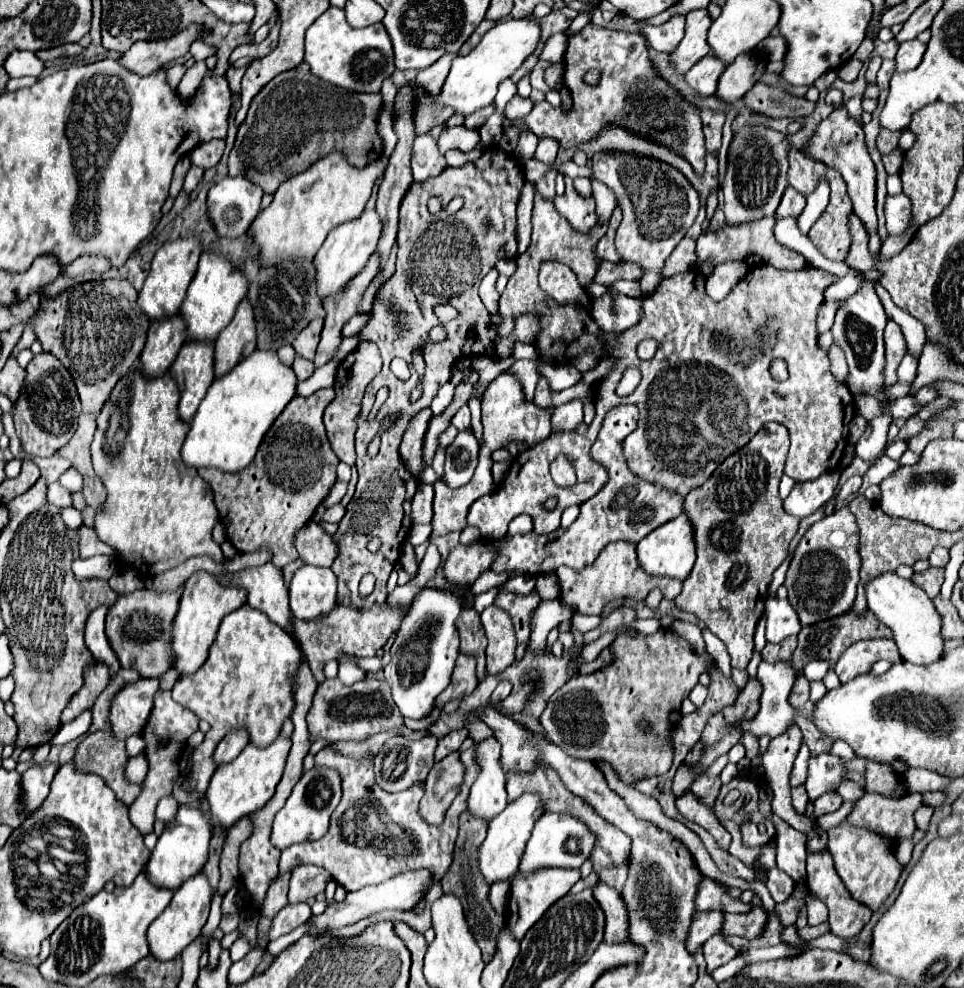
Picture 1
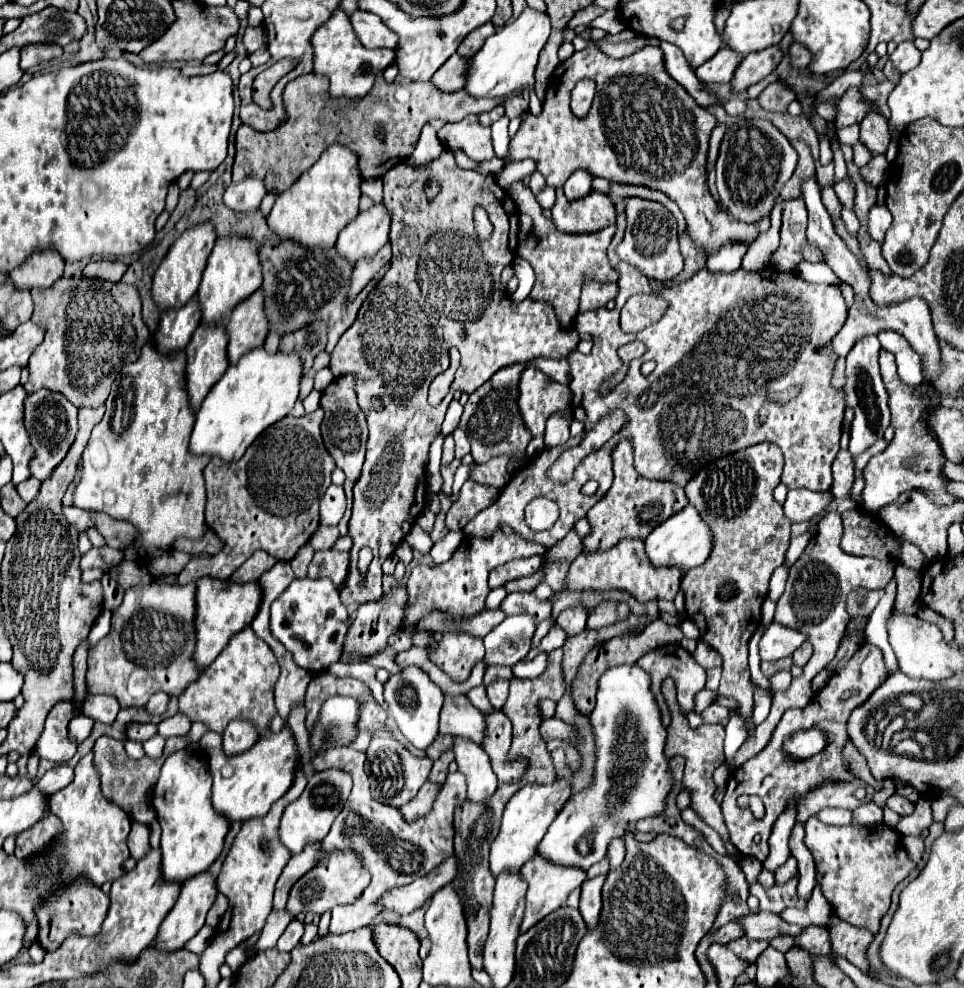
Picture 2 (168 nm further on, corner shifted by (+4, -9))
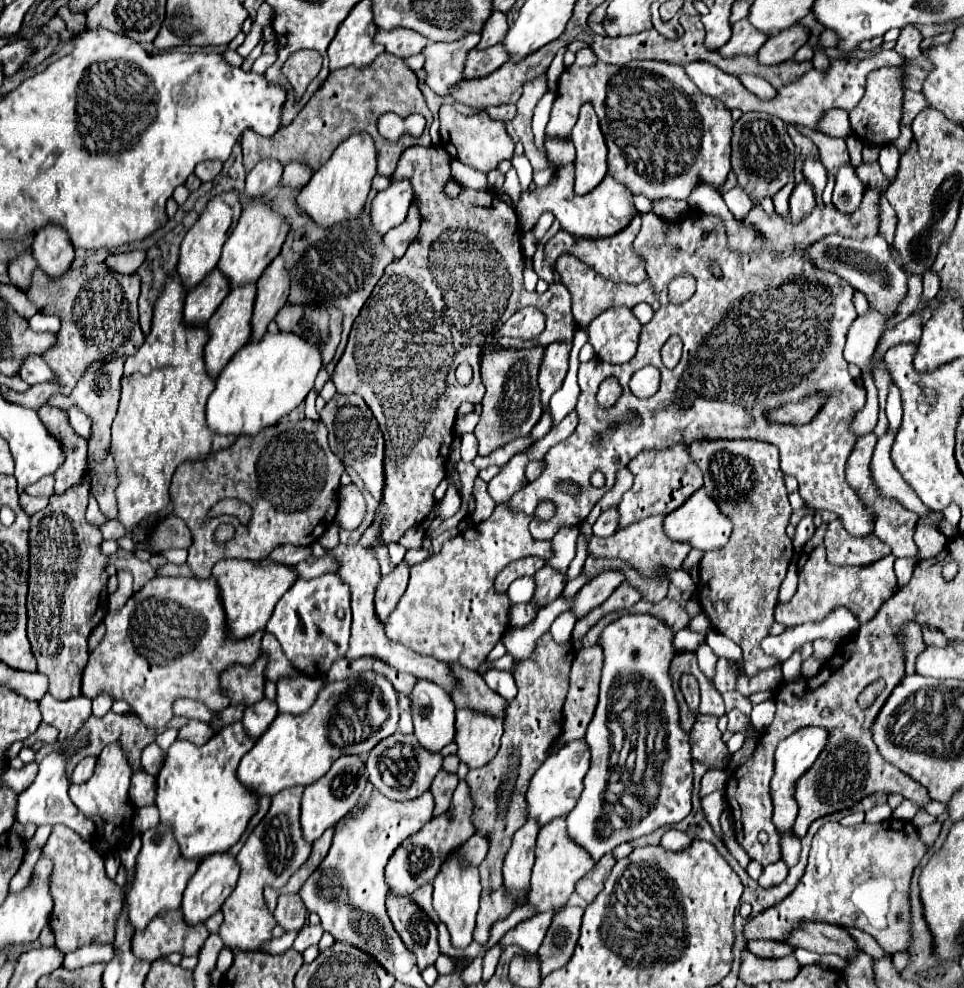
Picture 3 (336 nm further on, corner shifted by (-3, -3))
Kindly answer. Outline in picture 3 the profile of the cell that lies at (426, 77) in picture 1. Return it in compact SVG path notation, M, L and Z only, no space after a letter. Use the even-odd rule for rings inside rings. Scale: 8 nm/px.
M494 45L484 51L472 49L466 59L464 77L468 77L468 79L486 77L486 75L494 73L496 69L500 69L506 61L508 61L508 51L504 51L502 45Z

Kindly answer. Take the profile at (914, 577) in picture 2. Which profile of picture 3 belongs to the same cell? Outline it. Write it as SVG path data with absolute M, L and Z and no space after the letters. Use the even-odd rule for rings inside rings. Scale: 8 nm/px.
M910 621L904 625L902 633L902 645L904 645L905 674L912 675L916 672L915 663L918 655L924 651L924 641L922 641L922 631L920 625Z

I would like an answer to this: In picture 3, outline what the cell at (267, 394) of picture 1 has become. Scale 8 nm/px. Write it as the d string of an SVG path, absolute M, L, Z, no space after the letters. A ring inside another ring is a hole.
M266 333L264 339L248 343L234 353L216 381L216 389L208 397L208 427L222 435L256 435L266 425L294 411L312 391L322 355L316 347L292 333Z

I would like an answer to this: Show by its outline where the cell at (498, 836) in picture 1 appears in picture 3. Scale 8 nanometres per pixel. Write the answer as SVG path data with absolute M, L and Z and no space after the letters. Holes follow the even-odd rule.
M570 741L566 743L558 753L550 755L540 769L534 773L528 789L528 817L538 819L540 825L546 825L548 821L566 815L574 809L580 793L582 793L582 781L590 767L590 747L586 741Z

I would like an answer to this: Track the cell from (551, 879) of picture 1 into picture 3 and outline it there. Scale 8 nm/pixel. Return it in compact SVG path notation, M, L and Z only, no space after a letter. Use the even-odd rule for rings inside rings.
M562 815L560 819L552 821L552 823L546 823L544 827L540 827L540 833L538 833L536 863L532 869L532 891L530 891L528 903L532 907L536 907L540 913L548 911L548 909L564 907L568 897L574 891L576 881L582 879L592 867L594 867L594 859L568 837L566 815Z

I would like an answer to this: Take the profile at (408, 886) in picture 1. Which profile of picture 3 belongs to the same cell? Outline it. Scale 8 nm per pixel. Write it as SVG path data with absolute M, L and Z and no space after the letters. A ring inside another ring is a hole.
M476 833L460 847L460 851L464 853L464 859L468 859L470 865L480 865L488 853L488 839Z

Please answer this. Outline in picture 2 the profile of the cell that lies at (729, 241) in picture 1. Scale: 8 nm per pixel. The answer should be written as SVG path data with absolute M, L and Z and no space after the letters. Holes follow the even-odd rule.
M589 45L583 51L575 51L567 61L563 61L557 67L557 71L553 73L549 81L547 97L543 103L543 113L525 115L525 121L521 123L519 131L509 141L505 163L521 161L525 157L535 159L539 173L543 173L543 177L547 179L547 185L555 189L563 187L569 175L581 167L607 181L649 185L651 189L659 189L679 203L687 219L689 237L695 243L695 247L705 251L707 255L713 255L727 243L755 241L759 233L757 225L739 223L733 215L721 213L717 201L709 193L705 163L707 163L707 143L709 143L709 135L713 127L715 127L715 117L707 113L707 109L699 107L693 101L693 97L681 85L677 85L677 81L673 81L669 73L665 71L663 53L659 45L645 45L645 49L639 49L637 53L623 57L623 59L605 57L605 53L601 53L599 47ZM583 77L591 77L597 81L595 101L585 121L581 121L579 117L573 117L573 111L569 105L571 89Z

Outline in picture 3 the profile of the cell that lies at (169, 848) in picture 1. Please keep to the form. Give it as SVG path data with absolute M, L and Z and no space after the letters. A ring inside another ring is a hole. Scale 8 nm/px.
M232 723L224 729L220 729L206 745L196 747L190 741L176 741L168 749L168 757L164 761L162 771L156 777L156 807L160 809L160 819L164 823L170 823L176 835L176 841L180 845L180 851L186 859L204 859L212 853L224 853L228 851L244 833L248 821L258 811L258 795L250 789L244 789L242 783L238 783L236 769L240 759L252 749L256 741L246 735L242 723Z

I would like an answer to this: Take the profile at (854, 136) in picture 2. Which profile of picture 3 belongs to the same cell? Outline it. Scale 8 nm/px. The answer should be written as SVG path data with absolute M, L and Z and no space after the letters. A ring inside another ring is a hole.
M828 109L824 117L818 121L816 131L830 135L830 137L846 137L852 133L850 121L848 121L848 111L846 109Z

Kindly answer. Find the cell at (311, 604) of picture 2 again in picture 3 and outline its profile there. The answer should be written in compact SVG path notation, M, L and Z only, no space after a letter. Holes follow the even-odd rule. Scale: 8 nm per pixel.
M334 573L316 577L316 579L298 579L278 601L266 631L274 635L286 659L300 671L310 677L324 677L330 665L344 657L348 651L350 637L350 591L348 585Z

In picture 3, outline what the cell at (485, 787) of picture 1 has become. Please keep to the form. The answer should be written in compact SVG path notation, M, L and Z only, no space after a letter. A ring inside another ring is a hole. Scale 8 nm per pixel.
M456 709L456 743L458 757L470 769L480 769L494 759L500 749L502 719Z

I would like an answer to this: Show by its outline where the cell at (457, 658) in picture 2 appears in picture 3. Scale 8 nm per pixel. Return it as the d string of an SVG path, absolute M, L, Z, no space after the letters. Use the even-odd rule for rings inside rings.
M508 503L496 505L494 513L480 525L468 527L466 531L458 533L456 537L448 539L440 553L428 557L424 563L414 565L410 571L410 583L404 595L400 597L396 609L390 613L388 621L384 623L386 635L402 643L404 647L420 653L420 655L430 655L438 661L444 663L460 663L466 669L476 669L488 653L494 649L494 645L500 641L504 631L508 629L508 611L512 607L508 595L500 595L494 589L494 579L496 575L512 561L528 555L538 555L544 561L552 557L552 543L550 541L536 541L532 539L528 531L528 515L522 511L514 511L508 507Z

